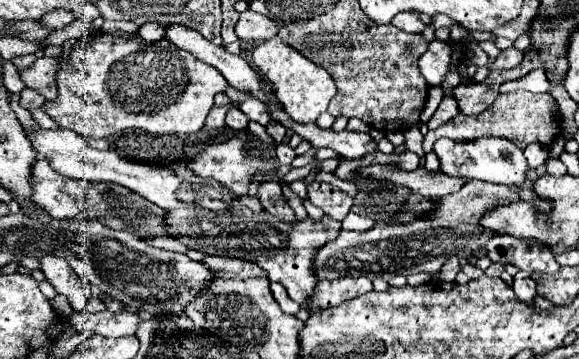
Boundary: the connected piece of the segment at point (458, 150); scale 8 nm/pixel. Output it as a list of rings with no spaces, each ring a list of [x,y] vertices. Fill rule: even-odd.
[[[479,137],[473,141],[451,141],[451,139],[439,139],[433,147],[441,161],[441,171],[445,175],[455,175],[463,179],[481,179],[491,183],[505,183],[505,185],[517,185],[521,187],[527,181],[527,169],[529,163],[523,155],[523,149],[519,149],[515,143],[503,139],[503,137]]]

